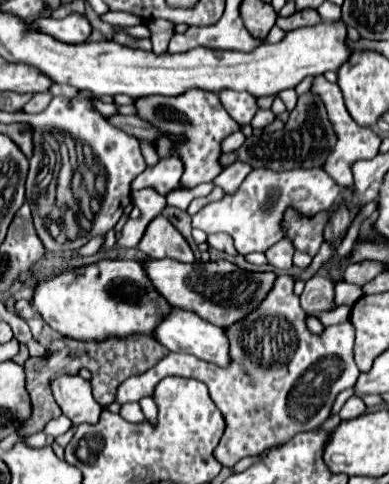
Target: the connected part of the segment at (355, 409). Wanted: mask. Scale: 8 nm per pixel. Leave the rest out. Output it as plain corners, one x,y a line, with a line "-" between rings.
351,397
351,399
347,399
347,403
343,405
343,409
339,411
339,417
341,417
343,421
355,419
355,417
359,417
363,411
365,411
365,403
363,403
359,397

